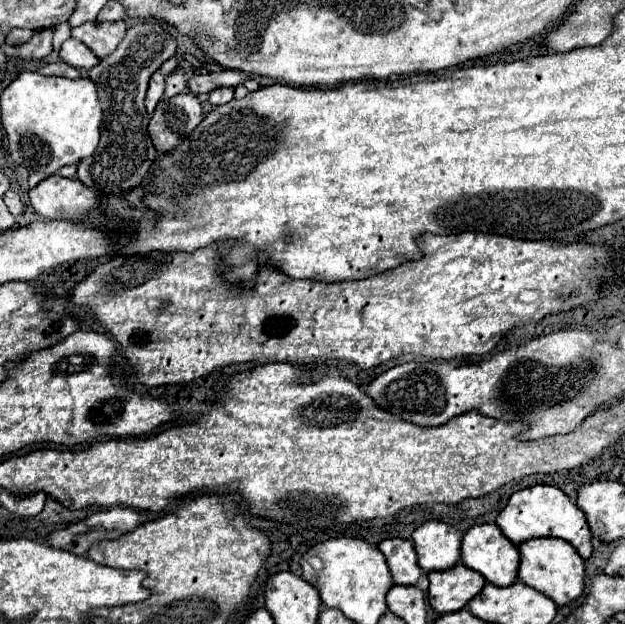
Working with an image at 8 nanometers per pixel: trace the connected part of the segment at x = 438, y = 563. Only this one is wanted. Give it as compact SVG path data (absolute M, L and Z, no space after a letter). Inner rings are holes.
M427 521L413 533L413 545L423 571L445 571L461 561L461 533L443 523Z

